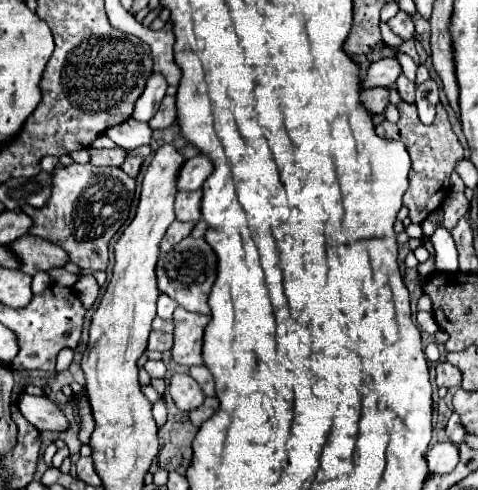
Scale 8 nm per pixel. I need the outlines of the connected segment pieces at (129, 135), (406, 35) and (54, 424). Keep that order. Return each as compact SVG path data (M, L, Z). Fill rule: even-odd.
M124 121L120 125L114 125L106 131L106 135L122 149L132 151L140 145L148 145L150 137L152 137L152 129L148 123L140 123L140 121Z
M398 11L396 17L392 17L392 21L388 21L388 25L390 25L390 29L392 29L396 35L400 35L404 41L408 41L408 39L414 37L414 23L412 23L410 15L406 15L404 11Z
M22 393L18 407L24 419L32 423L38 431L60 433L70 427L70 421L62 413L62 409L56 403L52 403L48 397L32 397Z

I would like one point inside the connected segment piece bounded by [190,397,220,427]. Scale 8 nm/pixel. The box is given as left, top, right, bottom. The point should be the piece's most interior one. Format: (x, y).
(198, 416)

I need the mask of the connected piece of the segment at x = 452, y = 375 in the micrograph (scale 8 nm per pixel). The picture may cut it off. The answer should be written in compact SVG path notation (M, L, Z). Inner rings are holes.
M438 363L436 365L436 383L438 383L438 387L454 387L460 381L462 381L462 373L452 363Z

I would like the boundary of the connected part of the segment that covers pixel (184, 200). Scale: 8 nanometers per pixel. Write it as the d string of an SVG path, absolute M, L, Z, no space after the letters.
M202 189L176 193L176 219L198 223L200 221L200 197L202 197Z

